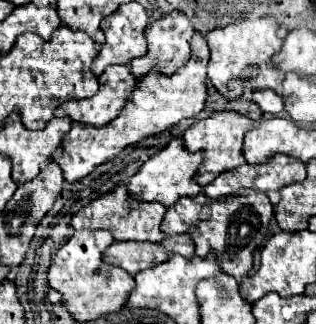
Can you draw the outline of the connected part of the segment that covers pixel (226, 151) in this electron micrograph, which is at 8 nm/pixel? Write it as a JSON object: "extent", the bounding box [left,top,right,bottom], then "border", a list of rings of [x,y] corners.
{"extent":[184,112,254,186],"border":[[[214,112],[210,118],[204,118],[204,120],[196,120],[186,132],[184,132],[184,146],[188,146],[188,150],[196,152],[196,150],[204,150],[204,160],[198,168],[198,174],[196,174],[196,182],[200,186],[206,186],[210,184],[218,174],[222,174],[224,170],[232,170],[236,166],[242,166],[246,164],[246,158],[244,158],[244,152],[242,152],[242,146],[244,146],[244,134],[248,130],[254,128],[254,120],[250,120],[248,116],[244,114],[238,114],[238,112]]]}

